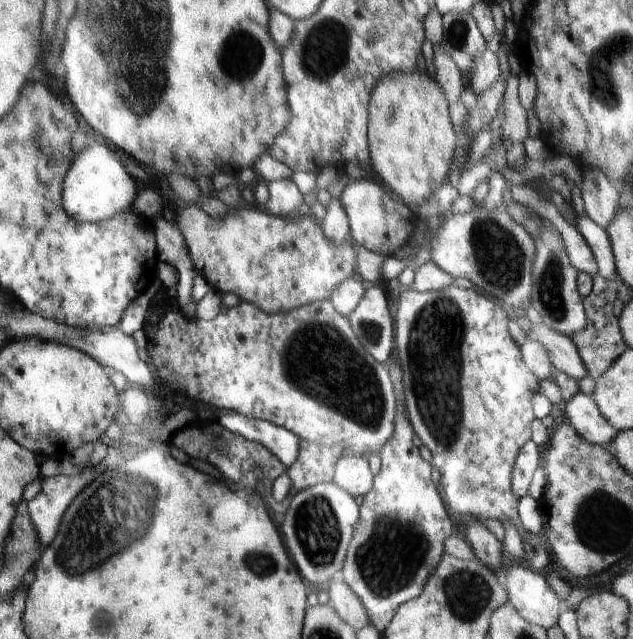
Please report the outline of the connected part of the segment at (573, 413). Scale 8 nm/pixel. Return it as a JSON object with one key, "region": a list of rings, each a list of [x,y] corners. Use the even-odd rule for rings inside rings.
{"region":[[[581,390],[567,402],[565,411],[571,425],[593,445],[608,447],[617,433],[616,429],[603,419],[592,396]]]}

